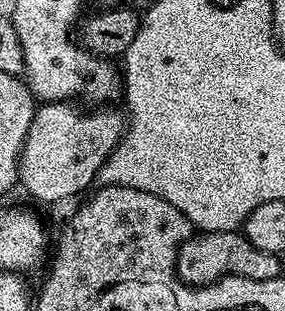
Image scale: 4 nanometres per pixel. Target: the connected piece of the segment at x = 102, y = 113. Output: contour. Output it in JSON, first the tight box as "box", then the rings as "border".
{"box":[19,102,125,202],"border":[[[45,102],[36,109],[29,124],[29,132],[19,153],[19,181],[39,202],[63,202],[74,194],[79,194],[87,185],[95,182],[99,169],[113,152],[113,148],[123,138],[125,118],[115,108],[87,108],[78,110],[78,105],[66,102]]]}

